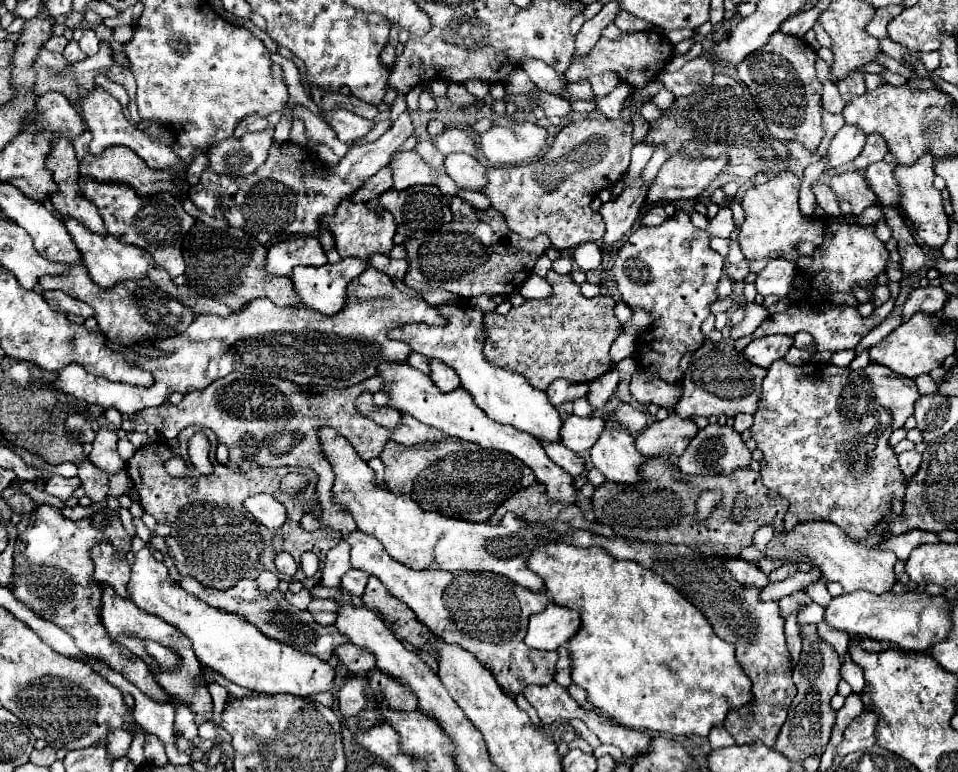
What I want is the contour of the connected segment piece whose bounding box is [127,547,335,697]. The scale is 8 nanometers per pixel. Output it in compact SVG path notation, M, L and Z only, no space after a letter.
M143 547L135 553L135 561L131 565L131 579L127 583L129 599L139 605L139 609L153 613L177 627L189 641L201 665L221 673L225 679L259 691L259 693L291 693L299 697L307 697L313 693L329 691L333 685L335 669L317 659L315 655L301 653L293 647L287 647L279 641L273 641L259 633L255 625L247 623L243 617L235 613L225 613L199 601L197 597L183 591L177 583L171 581L167 567L153 557L153 553Z

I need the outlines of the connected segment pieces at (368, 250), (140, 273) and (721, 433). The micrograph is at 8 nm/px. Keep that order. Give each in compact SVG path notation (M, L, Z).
M345 197L337 211L329 217L321 217L319 221L321 229L331 231L335 239L337 253L341 257L359 257L367 259L371 253L387 253L393 247L393 235L395 235L395 219L393 215L385 211L371 211L367 203L355 203L349 197Z
M61 219L61 221L65 225L65 229L69 231L69 235L73 237L73 243L75 243L75 247L81 253L81 261L83 261L83 265L89 271L89 277L99 287L105 287L107 289L107 287L113 287L119 281L125 281L125 279L145 277L147 275L147 269L155 265L153 257L145 249L141 249L141 247L121 243L117 237L111 237L109 233L107 235L99 235L99 233L87 231L87 227L81 225L77 219Z
M717 423L707 425L699 429L699 433L691 439L683 455L679 457L679 469L681 473L691 473L691 475L729 475L739 467L747 467L751 461L751 451L745 447L743 439L739 433L733 431L733 427L721 427Z

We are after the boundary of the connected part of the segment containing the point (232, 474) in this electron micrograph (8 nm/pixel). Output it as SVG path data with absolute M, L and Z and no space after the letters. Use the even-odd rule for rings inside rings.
M209 431L207 433L207 439L209 439L209 443L211 443L211 451L209 451L209 459L211 459L211 463L213 463L213 473L211 475L197 475L197 477L187 477L187 479L175 479L175 477L171 477L171 475L167 475L165 473L165 469L163 469L163 463L165 463L165 443L161 443L161 441L153 441L153 443L149 443L149 445L145 445L145 447L141 447L141 449L137 449L135 451L135 455L127 461L127 475L133 479L133 485L135 485L135 489L137 489L137 493L139 493L139 501L141 501L141 507L145 509L145 513L149 513L149 515L153 515L155 519L157 519L157 523L163 523L163 525L169 525L171 527L171 533L165 537L165 543L167 543L167 547L169 547L169 553L171 553L171 557L175 559L175 565L177 565L177 571L183 575L183 577L193 577L193 579L197 579L201 585L207 585L207 587L213 587L213 589L229 589L229 587L233 587L239 579L243 579L243 577L249 577L249 579L257 579L257 575L263 571L263 569L267 569L267 571L271 571L271 573L275 573L277 577L279 577L279 571L275 569L275 563L273 563L273 559L275 559L275 549L271 547L271 539L275 537L275 535L281 535L281 537L285 537L285 549L287 549L287 553L291 553L293 555L293 559L297 561L297 565L299 565L299 561L301 561L301 555L305 553L305 551L313 551L321 561L325 559L325 553L331 549L331 547L335 547L339 541L341 541L341 535L339 533L335 533L333 529L317 529L317 531L303 531L301 529L301 525L299 525L299 521L301 521L301 515L303 515L303 501L315 501L317 497L315 495L311 495L311 497L305 497L305 499L299 499L299 497L291 497L291 495L287 495L287 493L283 493L281 491L281 479L291 471L289 467L277 467L277 469L251 469L249 473L245 473L245 471L241 471L239 467L229 467L229 465L219 465L217 463L217 459L215 459L215 447L217 447L217 437ZM257 493L269 493L269 495L275 495L275 499L277 501L281 501L283 505L285 505L285 509L287 509L287 521L283 523L283 527L279 527L279 529L267 529L267 527L263 527L261 523L257 523L247 511L245 511L245 507L243 507L243 501L247 499L247 497L251 497L251 495L257 495Z

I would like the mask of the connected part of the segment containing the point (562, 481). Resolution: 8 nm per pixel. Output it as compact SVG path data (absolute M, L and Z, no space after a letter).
M383 359L377 365L377 375L383 379L383 393L389 395L389 403L387 403L389 407L397 409L399 413L407 413L407 415L415 417L421 423L437 427L439 431L445 433L445 437L457 437L463 441L477 443L483 449L497 449L497 451L511 453L513 457L521 459L535 473L539 483L545 483L551 499L563 501L563 503L575 501L573 477L569 473L565 473L559 465L555 465L543 453L543 449L539 447L539 441L529 433L523 433L511 425L501 425L501 423L493 421L491 417L487 417L487 413L483 413L479 407L475 407L475 403L471 401L471 395L465 389L459 387L451 393L443 393L433 385L433 381L425 373L409 367L403 361L389 363Z

